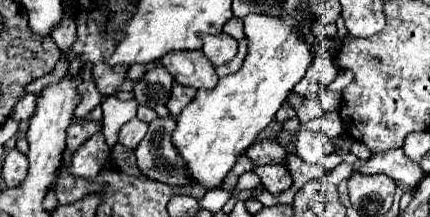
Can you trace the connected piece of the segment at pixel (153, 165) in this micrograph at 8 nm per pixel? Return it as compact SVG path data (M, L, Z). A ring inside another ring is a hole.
M157 118L149 124L149 130L141 144L135 148L139 170L159 182L171 186L189 184L185 166L175 146L171 144L171 132L175 128L173 118Z

